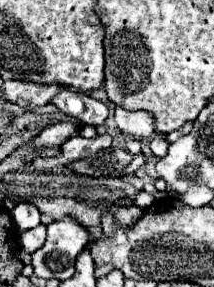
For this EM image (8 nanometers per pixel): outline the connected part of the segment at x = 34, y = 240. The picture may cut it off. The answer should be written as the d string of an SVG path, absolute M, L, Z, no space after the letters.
M43 223L37 225L35 229L23 231L19 235L19 247L21 247L21 251L27 251L27 253L37 251L45 243L45 231L47 231L47 227Z

